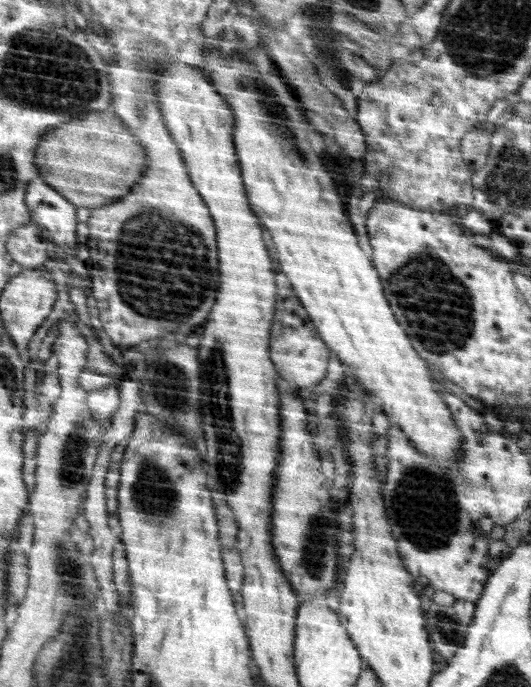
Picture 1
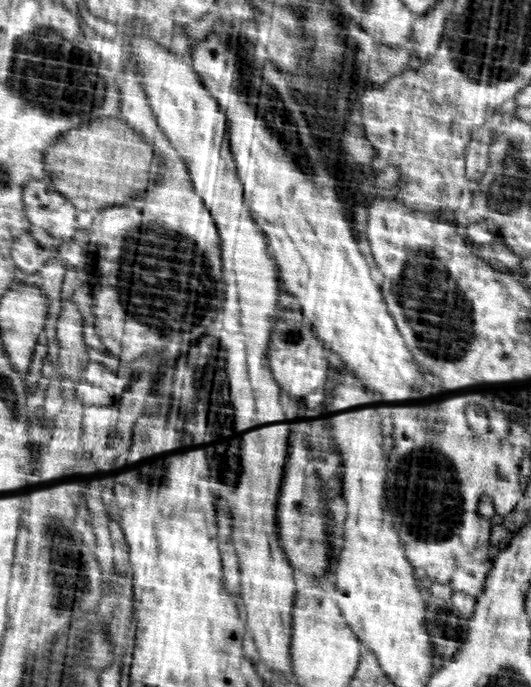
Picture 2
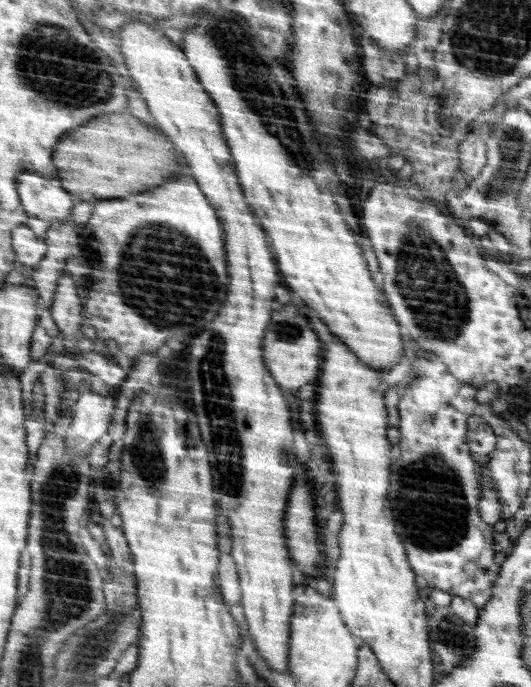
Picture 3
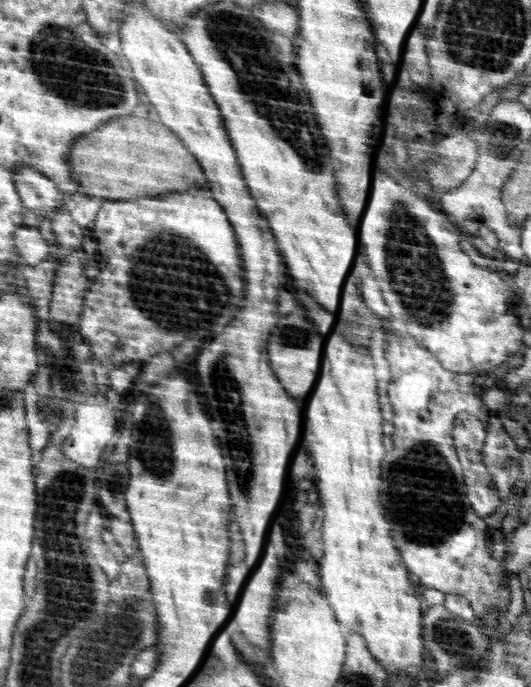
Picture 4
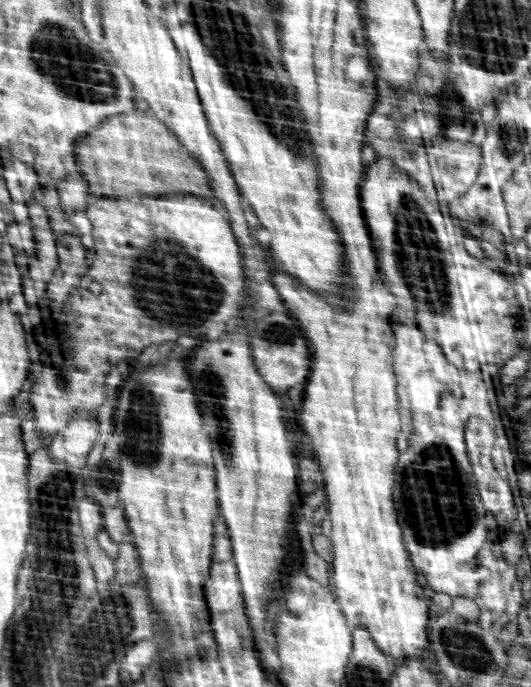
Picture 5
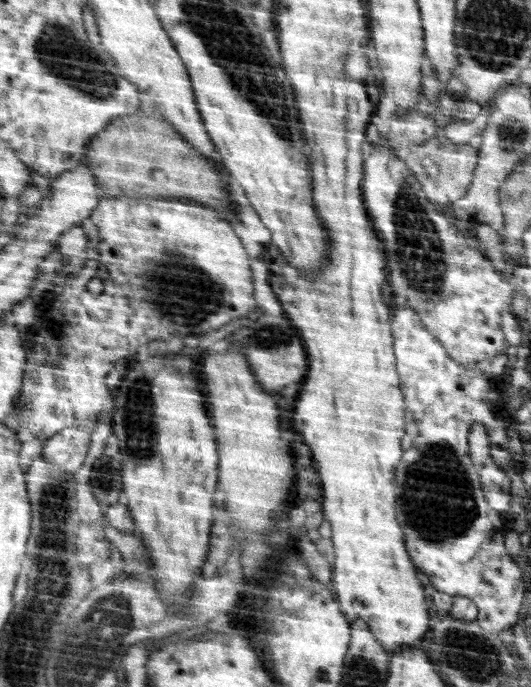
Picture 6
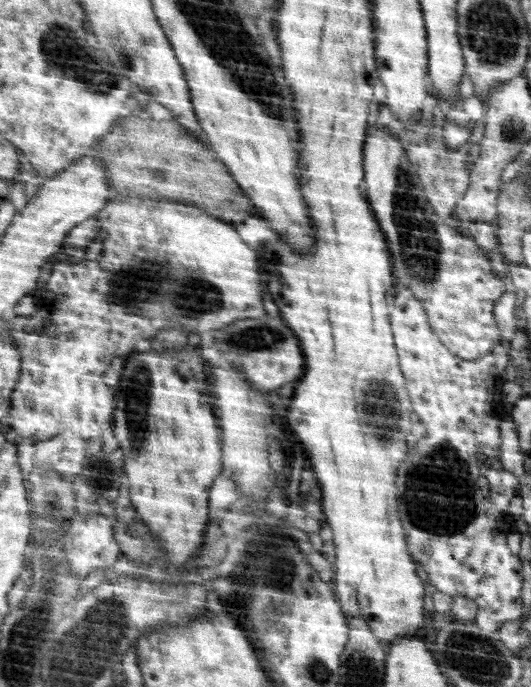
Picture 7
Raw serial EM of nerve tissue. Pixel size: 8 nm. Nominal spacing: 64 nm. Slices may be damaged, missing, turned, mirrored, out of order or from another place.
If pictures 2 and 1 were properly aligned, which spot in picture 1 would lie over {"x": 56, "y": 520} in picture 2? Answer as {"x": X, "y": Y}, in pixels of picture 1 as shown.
{"x": 58, "y": 533}

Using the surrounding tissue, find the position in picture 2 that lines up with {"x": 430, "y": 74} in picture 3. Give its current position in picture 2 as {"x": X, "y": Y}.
{"x": 431, "y": 79}

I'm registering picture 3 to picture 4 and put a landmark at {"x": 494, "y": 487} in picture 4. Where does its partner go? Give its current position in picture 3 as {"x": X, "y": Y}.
{"x": 503, "y": 490}

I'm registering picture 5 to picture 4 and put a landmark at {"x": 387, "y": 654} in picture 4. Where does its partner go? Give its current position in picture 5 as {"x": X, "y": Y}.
{"x": 394, "y": 657}

